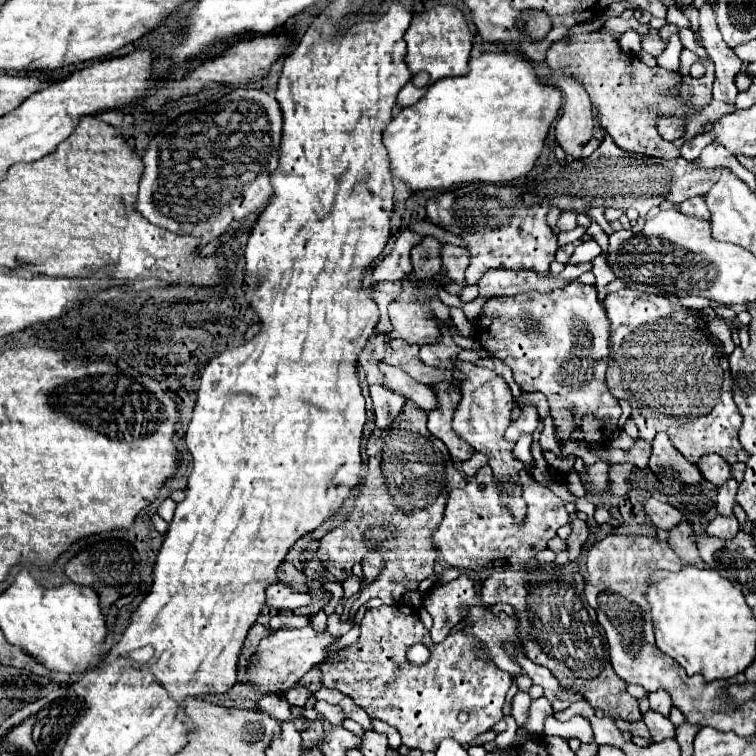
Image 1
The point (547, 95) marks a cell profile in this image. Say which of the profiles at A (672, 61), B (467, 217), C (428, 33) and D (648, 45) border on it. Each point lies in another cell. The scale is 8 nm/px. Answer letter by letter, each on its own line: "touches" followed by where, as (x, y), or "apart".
A: apart
B: touches (477, 182)
C: touches (456, 75)
D: apart

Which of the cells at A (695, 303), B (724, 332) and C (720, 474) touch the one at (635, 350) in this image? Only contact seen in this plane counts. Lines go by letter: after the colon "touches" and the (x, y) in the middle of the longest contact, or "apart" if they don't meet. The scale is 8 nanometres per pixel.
A: touches (686, 307)
B: touches (717, 339)
C: touches (716, 454)

